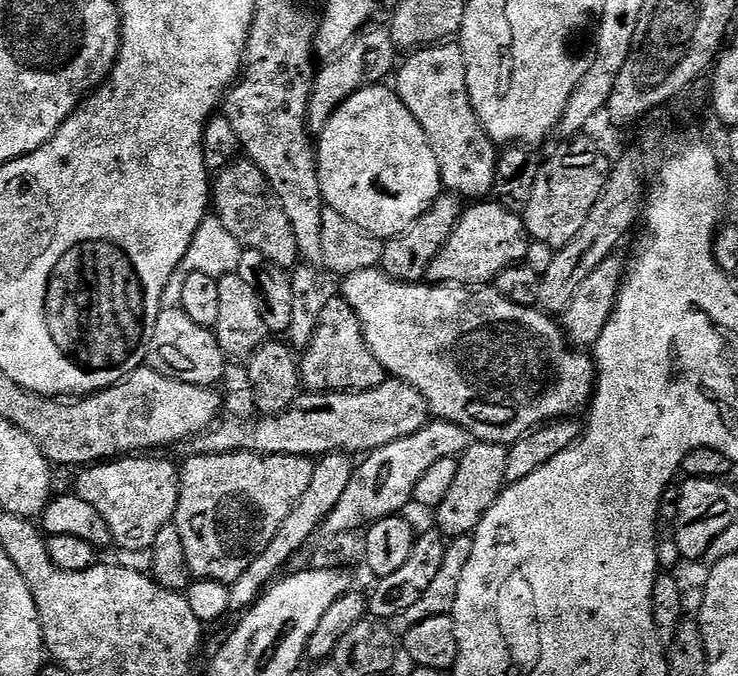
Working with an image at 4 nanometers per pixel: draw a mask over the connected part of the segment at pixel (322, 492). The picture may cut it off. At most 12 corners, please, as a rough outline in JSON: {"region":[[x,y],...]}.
{"region":[[344,454],[315,461],[290,518],[242,578],[230,609],[247,610],[321,531],[350,486]]}

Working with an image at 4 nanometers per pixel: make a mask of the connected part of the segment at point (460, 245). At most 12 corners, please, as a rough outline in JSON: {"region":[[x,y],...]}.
{"region":[[465,207],[427,279],[488,286],[527,257],[520,212]]}

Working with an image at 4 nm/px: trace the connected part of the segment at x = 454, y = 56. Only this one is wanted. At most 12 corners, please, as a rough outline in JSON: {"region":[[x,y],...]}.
{"region":[[459,43],[415,49],[394,91],[426,130],[440,183],[494,186],[497,145],[470,102]]}

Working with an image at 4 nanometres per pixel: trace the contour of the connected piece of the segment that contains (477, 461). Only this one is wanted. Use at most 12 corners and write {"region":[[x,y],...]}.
{"region":[[472,442],[434,509],[445,537],[472,536],[506,485],[508,448]]}

